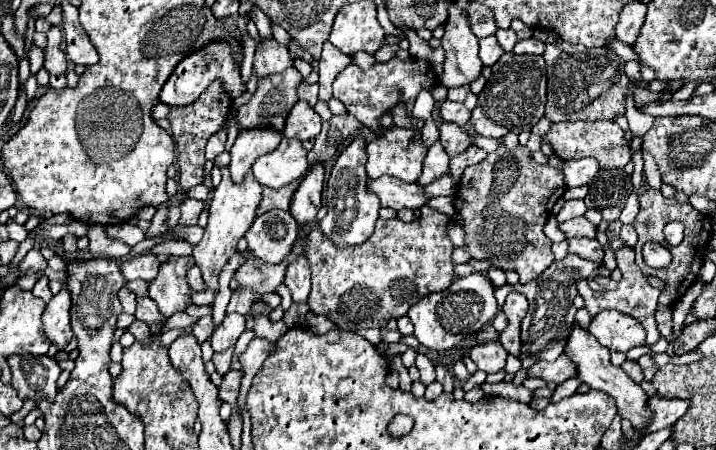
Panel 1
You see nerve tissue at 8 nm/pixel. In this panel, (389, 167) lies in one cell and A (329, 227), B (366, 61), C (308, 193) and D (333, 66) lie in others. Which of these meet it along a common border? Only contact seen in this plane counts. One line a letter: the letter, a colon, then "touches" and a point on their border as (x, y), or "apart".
A: touches (366, 161)
B: apart
C: apart
D: apart

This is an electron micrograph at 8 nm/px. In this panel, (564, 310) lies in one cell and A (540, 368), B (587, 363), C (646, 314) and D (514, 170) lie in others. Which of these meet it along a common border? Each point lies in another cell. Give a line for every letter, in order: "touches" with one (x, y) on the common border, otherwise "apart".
A: touches (543, 360)
B: touches (568, 338)
C: touches (578, 284)
D: touches (539, 275)

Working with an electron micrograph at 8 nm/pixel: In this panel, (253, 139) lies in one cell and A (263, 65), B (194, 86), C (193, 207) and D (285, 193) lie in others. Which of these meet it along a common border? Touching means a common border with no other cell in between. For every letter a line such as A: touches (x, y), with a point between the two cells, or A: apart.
A: apart
B: apart
C: apart
D: apart

